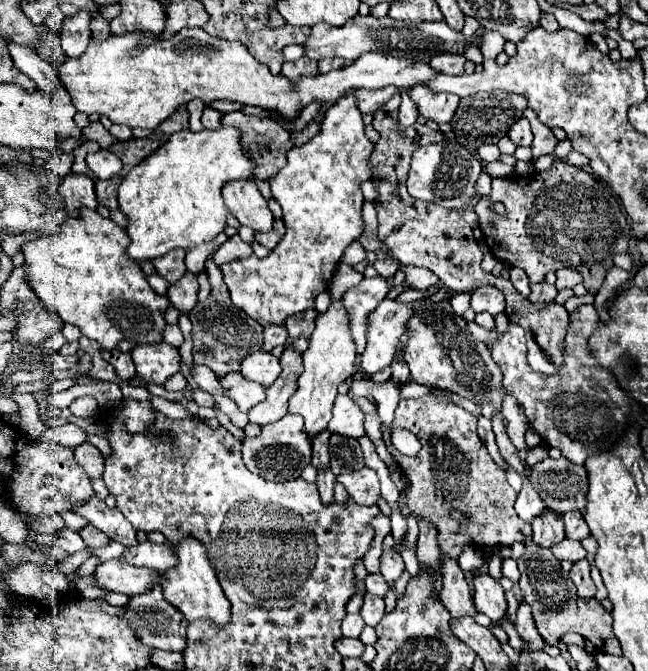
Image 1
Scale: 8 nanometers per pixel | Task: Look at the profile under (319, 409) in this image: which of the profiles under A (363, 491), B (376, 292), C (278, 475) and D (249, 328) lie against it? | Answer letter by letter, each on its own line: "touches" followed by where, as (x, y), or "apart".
A: apart
B: touches (350, 328)
C: touches (303, 423)
D: apart

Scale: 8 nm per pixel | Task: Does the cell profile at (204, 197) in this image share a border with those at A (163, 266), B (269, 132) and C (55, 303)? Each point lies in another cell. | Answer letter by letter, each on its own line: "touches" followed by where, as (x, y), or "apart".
A: touches (169, 251)
B: touches (243, 145)
C: touches (128, 246)

